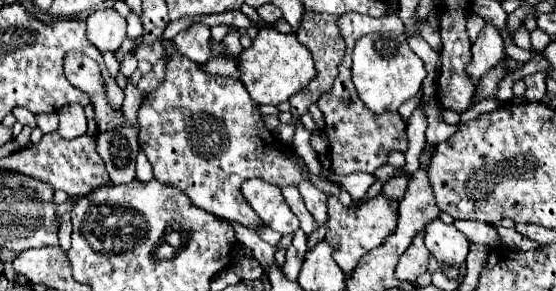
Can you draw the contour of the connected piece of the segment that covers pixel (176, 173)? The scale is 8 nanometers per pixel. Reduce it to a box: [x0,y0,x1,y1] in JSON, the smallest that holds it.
[137,55,327,233]

